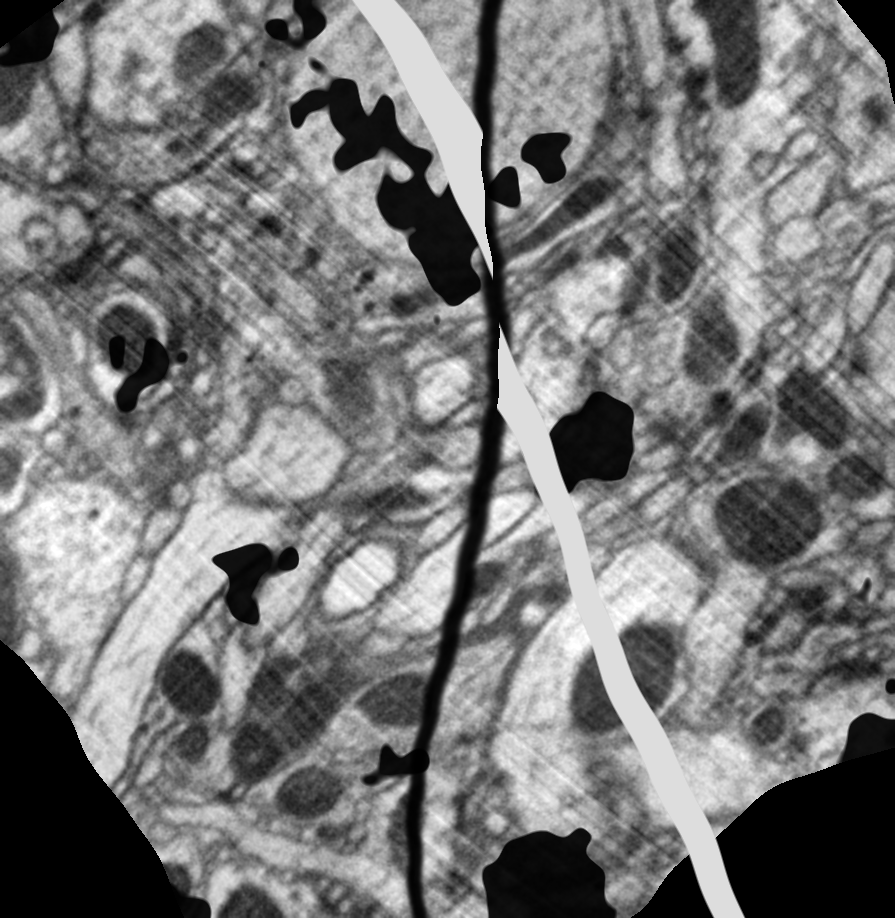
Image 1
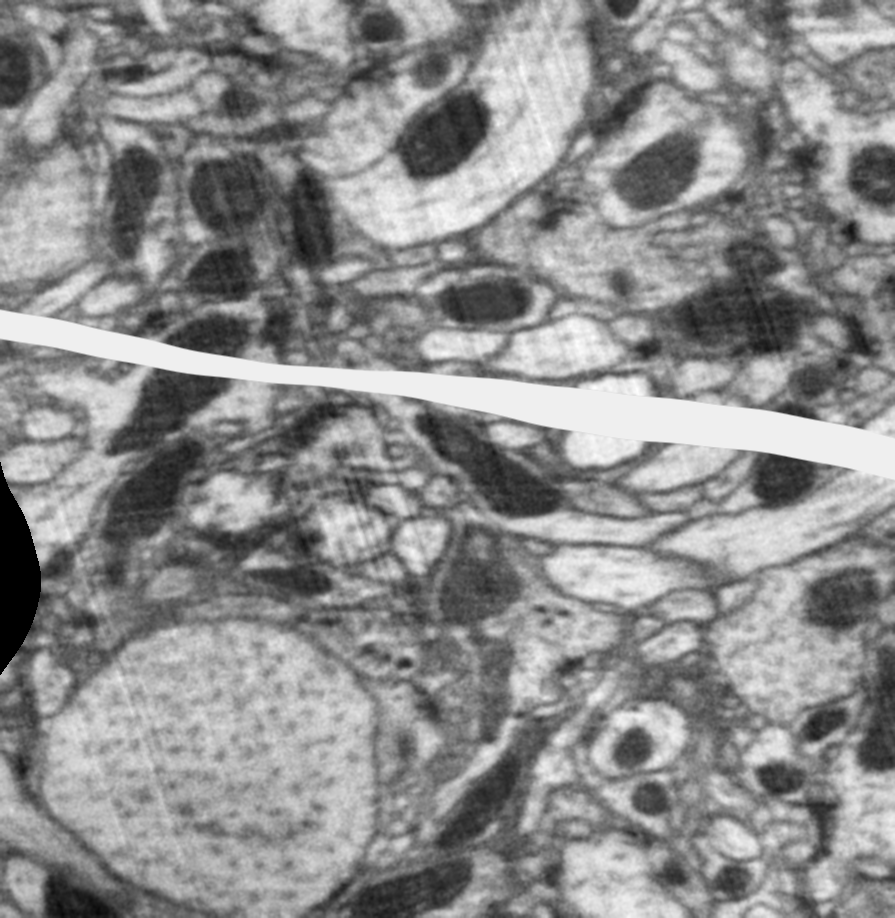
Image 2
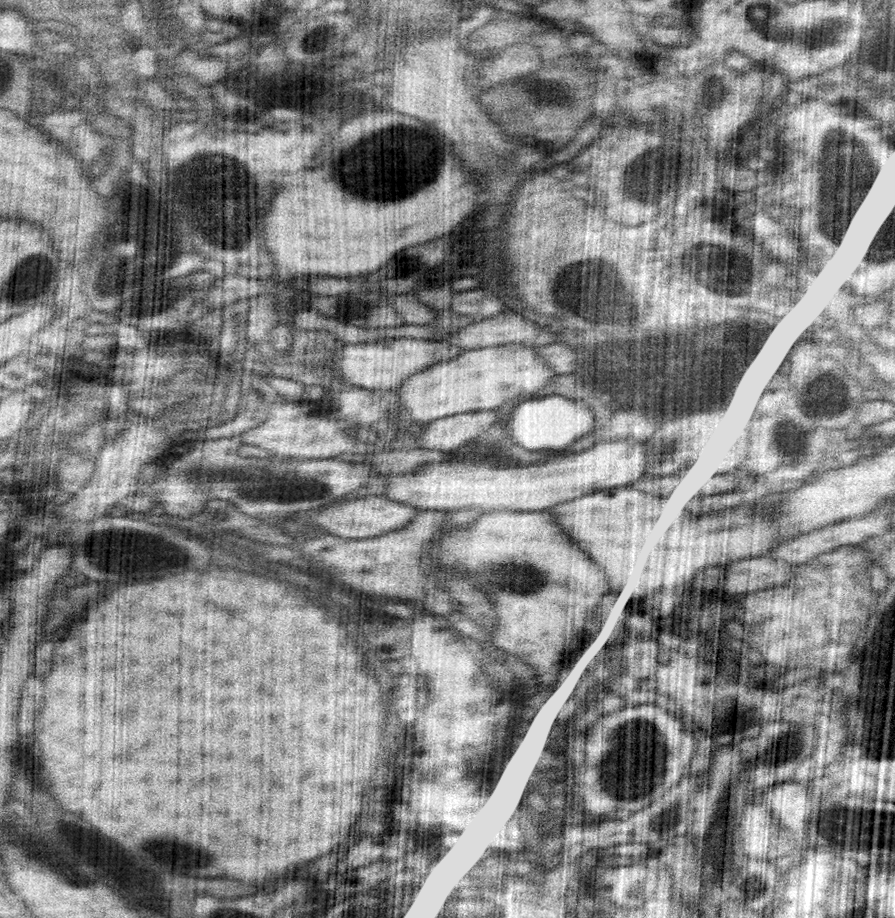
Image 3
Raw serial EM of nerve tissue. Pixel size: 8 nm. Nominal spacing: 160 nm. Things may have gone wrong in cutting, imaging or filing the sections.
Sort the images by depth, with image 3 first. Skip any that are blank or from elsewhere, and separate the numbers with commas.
3, 1, 2

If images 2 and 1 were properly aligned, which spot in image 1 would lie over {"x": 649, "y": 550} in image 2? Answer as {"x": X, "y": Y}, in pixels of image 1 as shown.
{"x": 238, "y": 535}

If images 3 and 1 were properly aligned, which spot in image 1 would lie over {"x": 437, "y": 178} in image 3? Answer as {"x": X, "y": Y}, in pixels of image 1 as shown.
{"x": 575, "y": 682}

